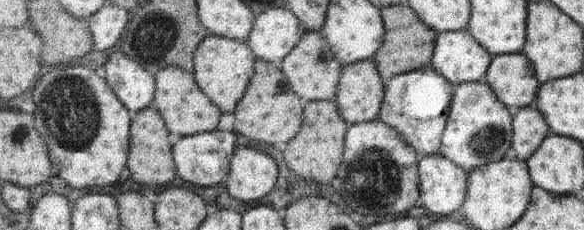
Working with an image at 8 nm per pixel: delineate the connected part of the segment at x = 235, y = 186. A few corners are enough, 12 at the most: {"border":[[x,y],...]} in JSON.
{"border":[[238,145],[227,175],[233,199],[262,199],[279,175],[266,152]]}

